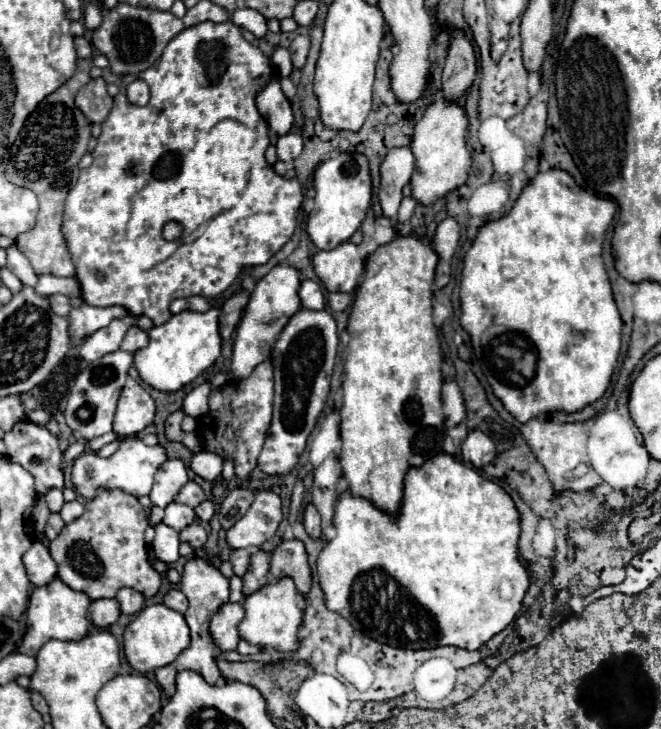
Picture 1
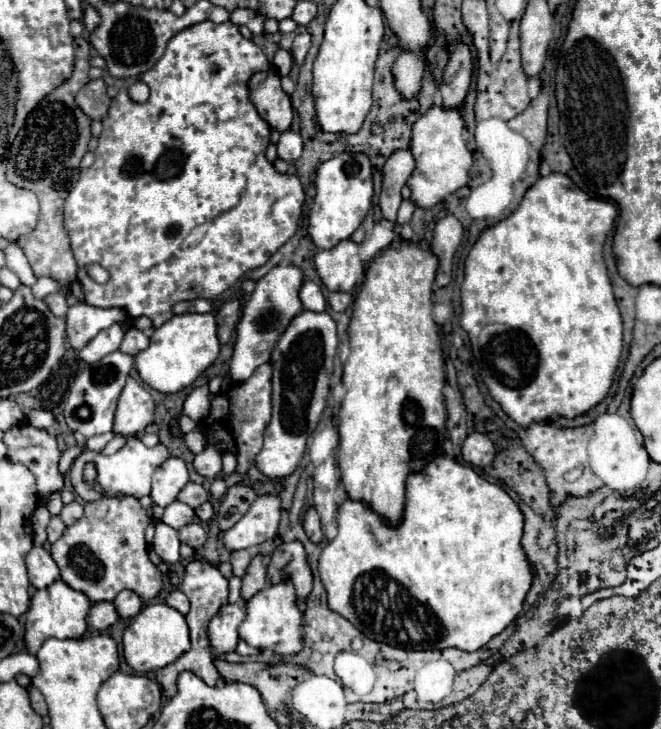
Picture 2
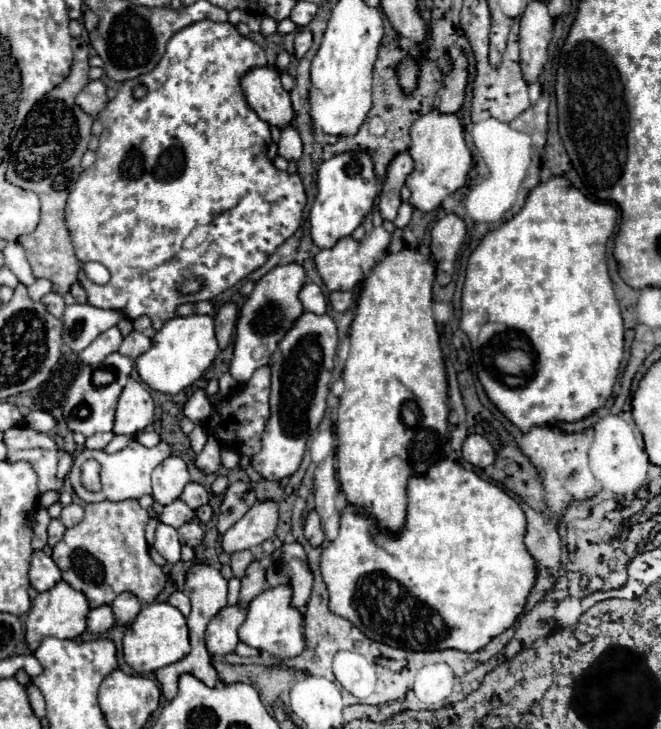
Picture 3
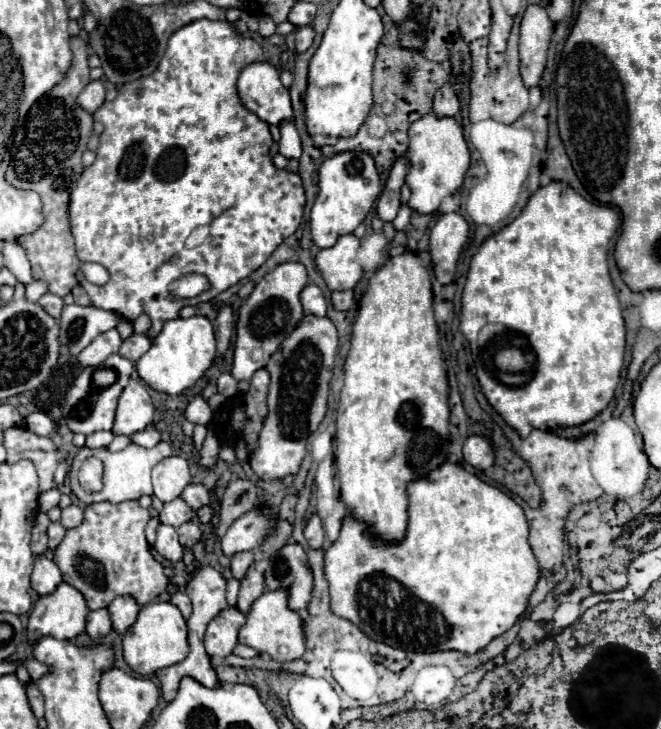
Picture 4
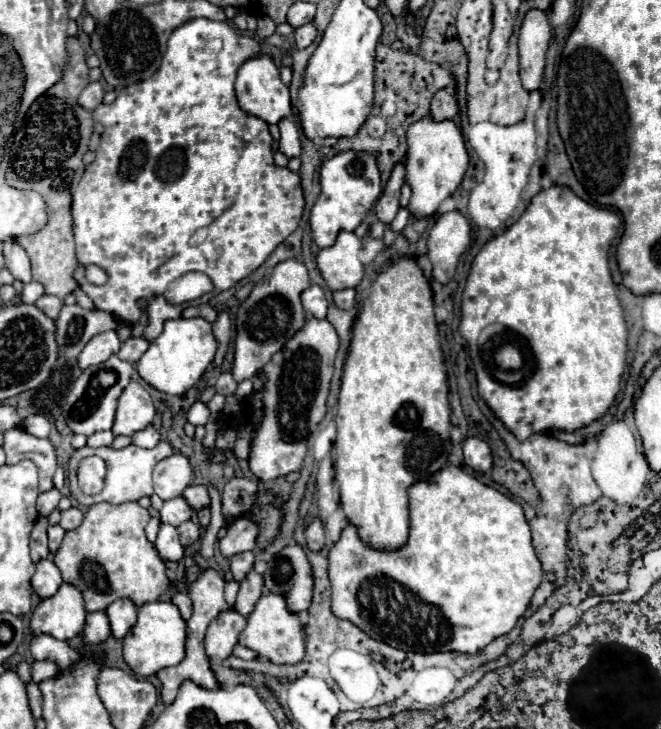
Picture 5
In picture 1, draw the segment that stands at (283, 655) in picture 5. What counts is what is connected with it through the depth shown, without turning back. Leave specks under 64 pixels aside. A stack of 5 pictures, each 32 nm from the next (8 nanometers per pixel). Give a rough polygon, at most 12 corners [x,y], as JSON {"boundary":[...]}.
{"boundary":[[272,580],[244,600],[240,636],[254,646],[300,646],[300,594]]}

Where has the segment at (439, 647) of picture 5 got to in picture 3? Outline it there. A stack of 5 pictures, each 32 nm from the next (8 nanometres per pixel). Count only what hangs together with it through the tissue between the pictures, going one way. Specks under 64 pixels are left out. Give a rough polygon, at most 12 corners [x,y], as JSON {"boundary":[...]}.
{"boundary":[[452,460],[398,534],[350,504],[330,610],[394,648],[476,652],[536,582],[526,518]]}

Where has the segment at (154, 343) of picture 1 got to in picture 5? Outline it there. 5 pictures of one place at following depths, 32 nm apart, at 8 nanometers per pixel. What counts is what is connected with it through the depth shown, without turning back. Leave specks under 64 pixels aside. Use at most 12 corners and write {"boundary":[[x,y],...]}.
{"boundary":[[204,318],[166,320],[138,360],[164,394],[190,390],[218,344]]}

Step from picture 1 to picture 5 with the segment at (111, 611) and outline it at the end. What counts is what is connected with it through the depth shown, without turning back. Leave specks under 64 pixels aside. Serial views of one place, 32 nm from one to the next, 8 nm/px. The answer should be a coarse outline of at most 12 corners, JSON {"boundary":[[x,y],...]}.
{"boundary":[[106,612],[86,616],[82,644],[100,646],[110,636]]}

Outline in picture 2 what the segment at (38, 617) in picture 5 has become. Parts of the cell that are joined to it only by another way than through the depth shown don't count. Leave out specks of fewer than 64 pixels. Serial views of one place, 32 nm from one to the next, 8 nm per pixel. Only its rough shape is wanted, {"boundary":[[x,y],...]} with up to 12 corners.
{"boundary":[[62,580],[38,590],[24,642],[82,638],[90,600]]}

